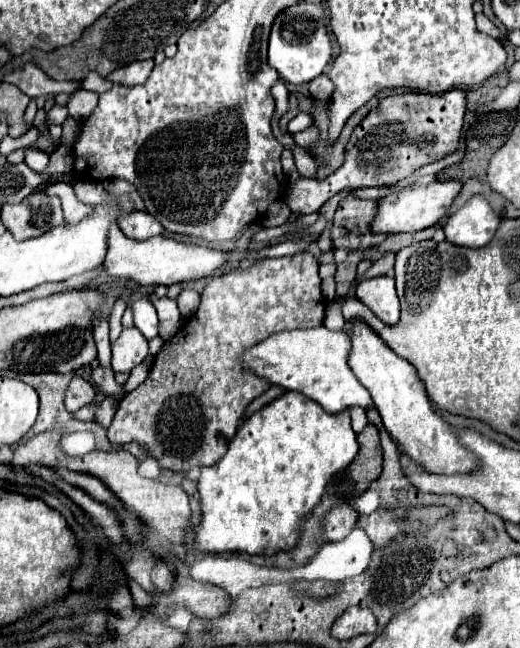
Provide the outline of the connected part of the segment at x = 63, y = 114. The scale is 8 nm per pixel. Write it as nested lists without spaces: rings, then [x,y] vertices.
[[[53,105],[53,109],[47,113],[47,127],[49,125],[61,125],[63,121],[67,119],[67,109],[65,107],[59,107],[59,105]]]

